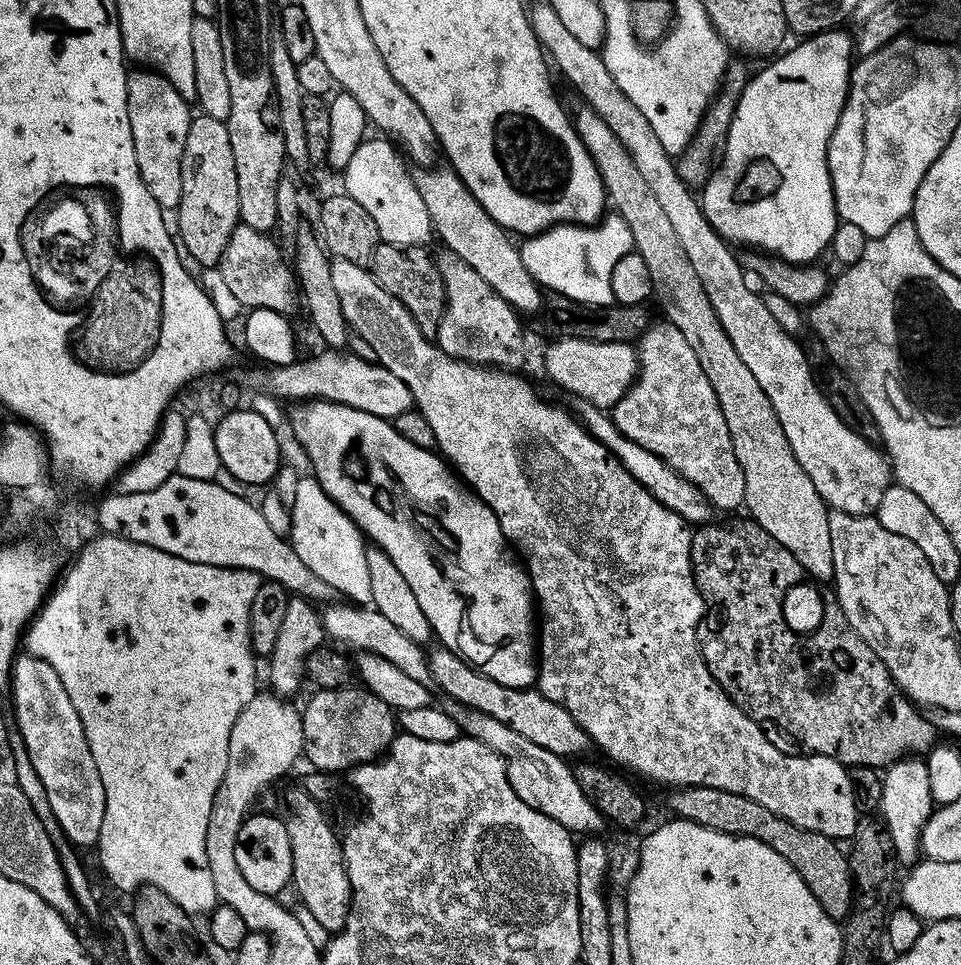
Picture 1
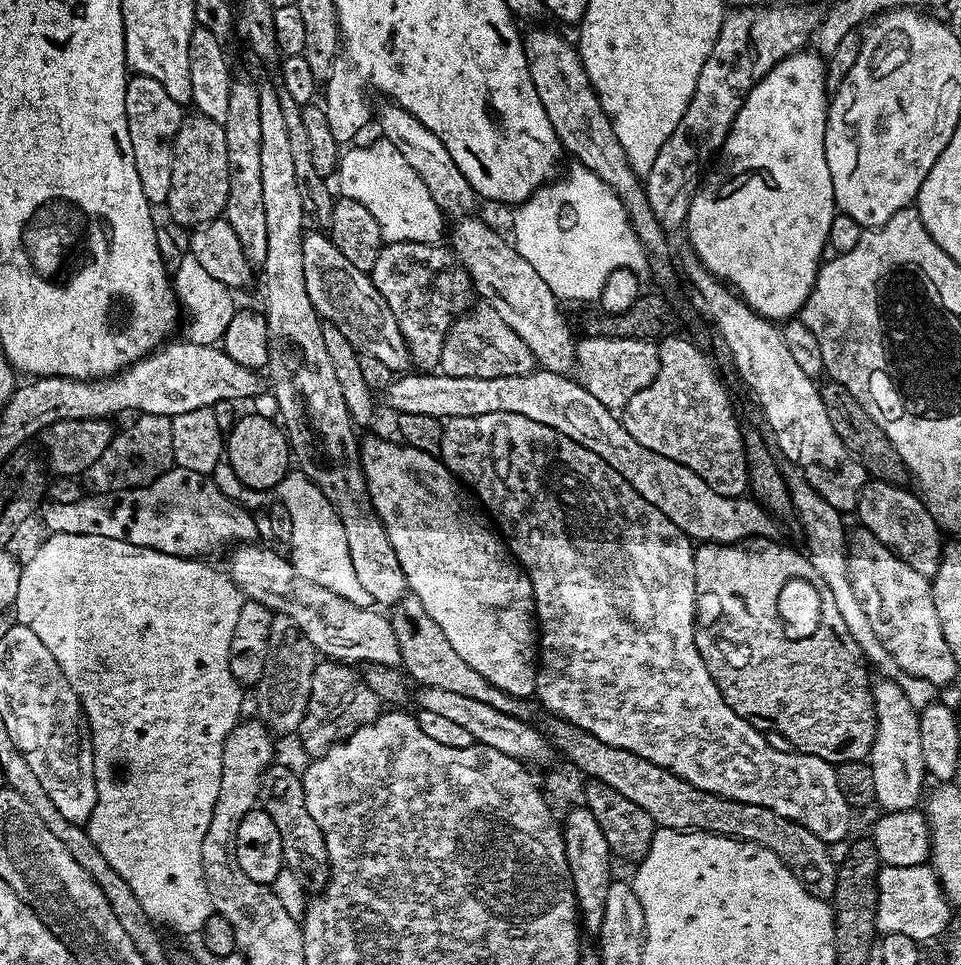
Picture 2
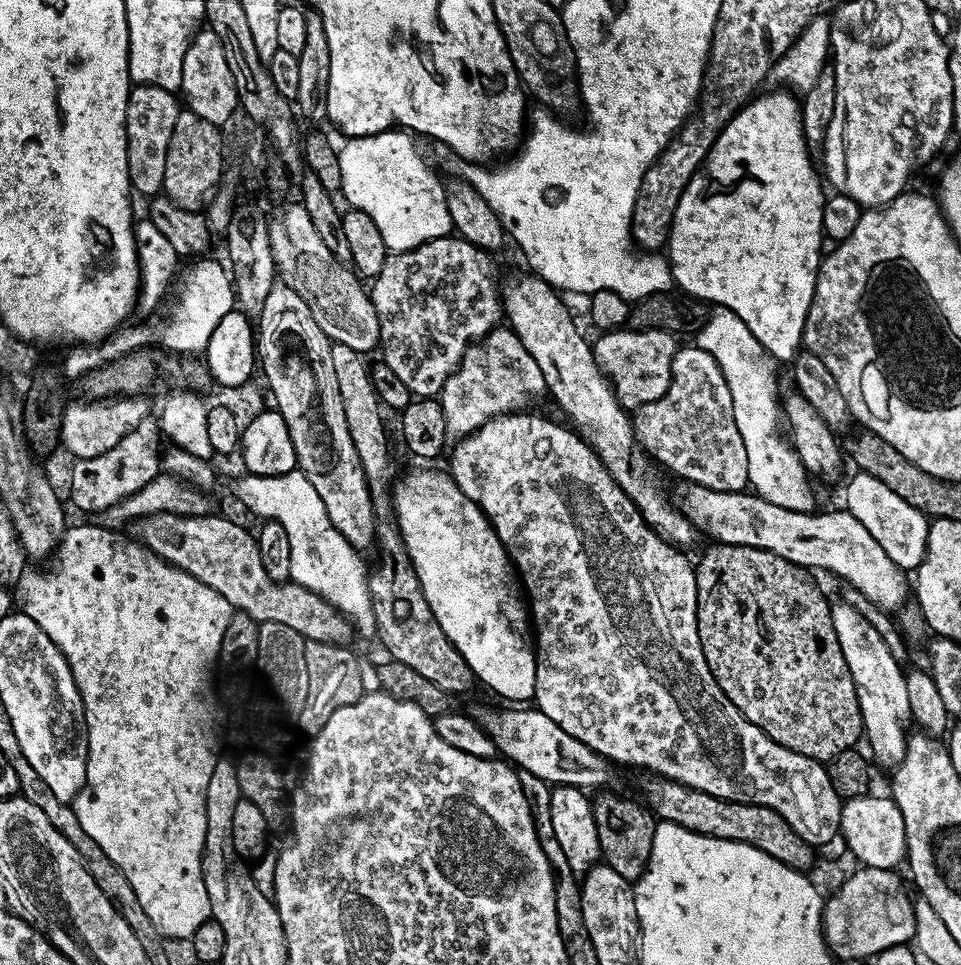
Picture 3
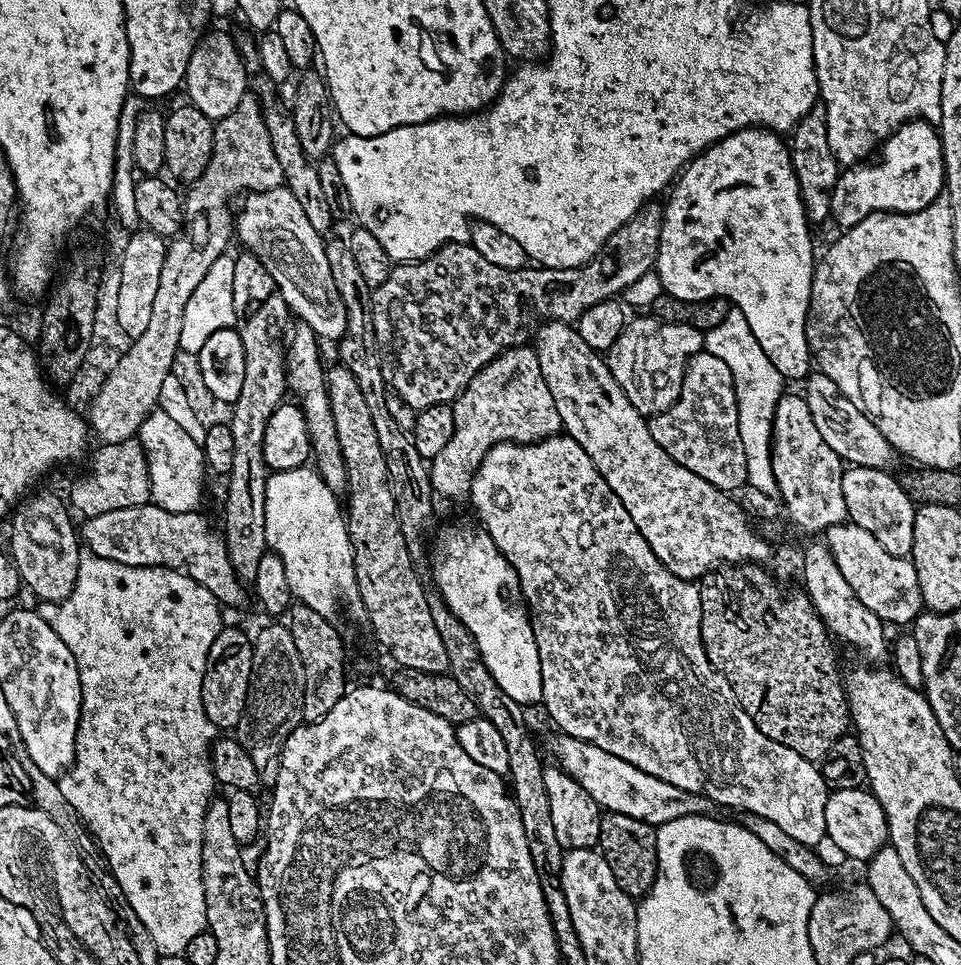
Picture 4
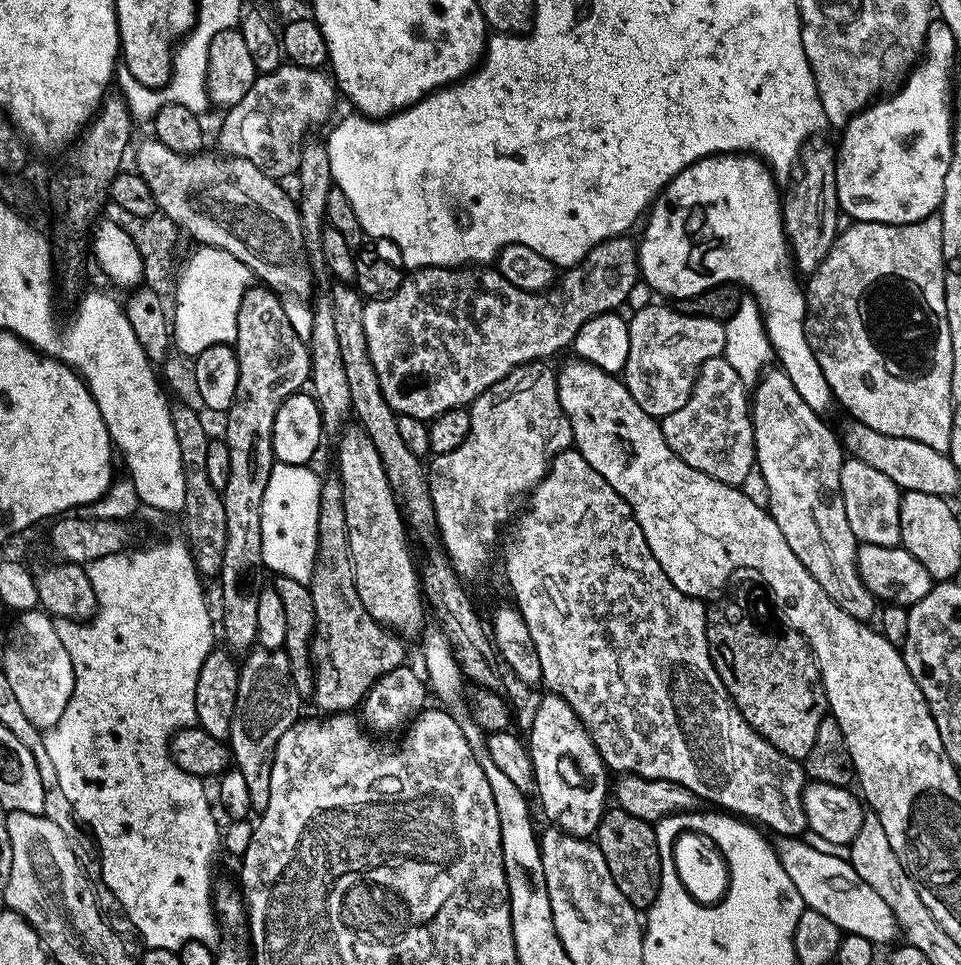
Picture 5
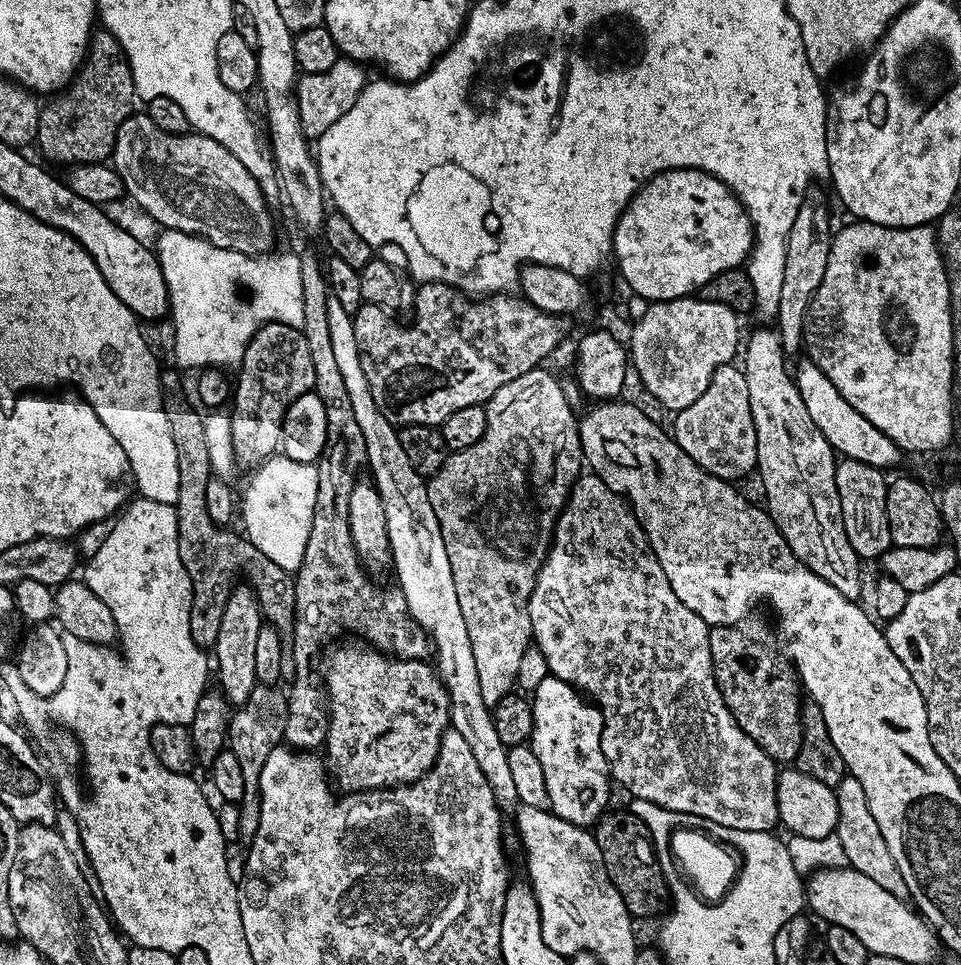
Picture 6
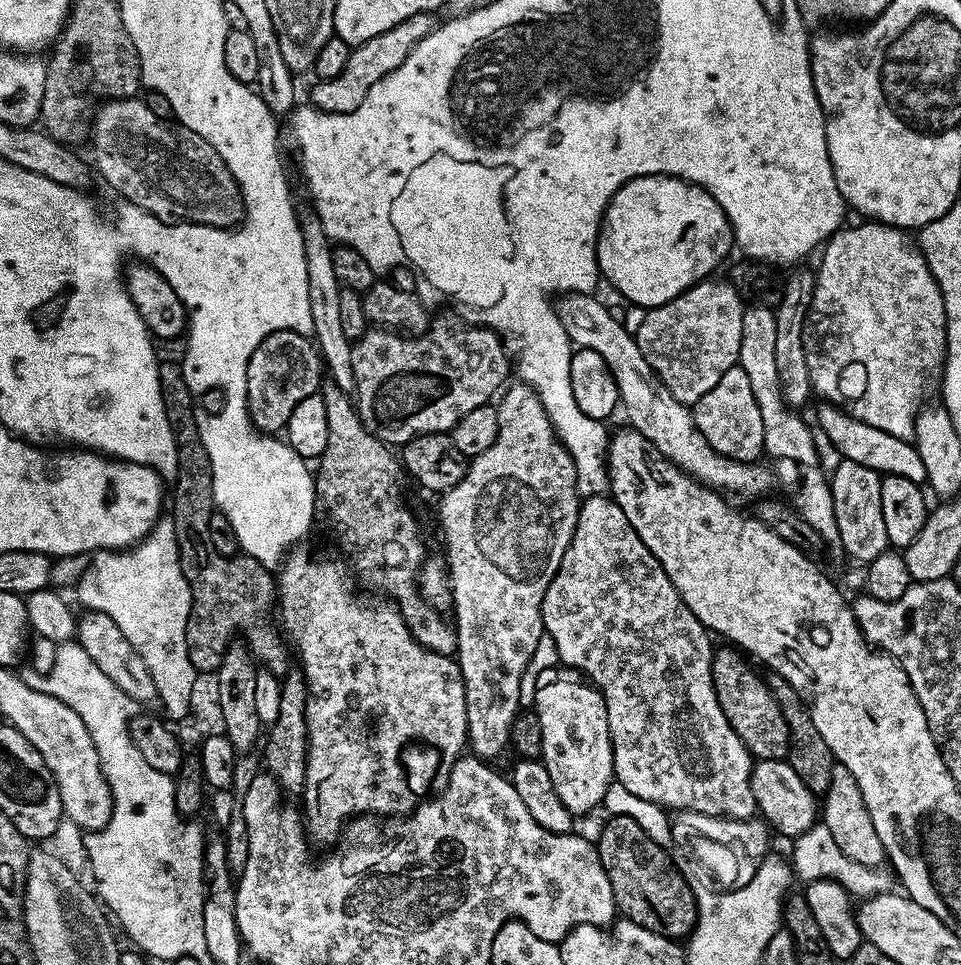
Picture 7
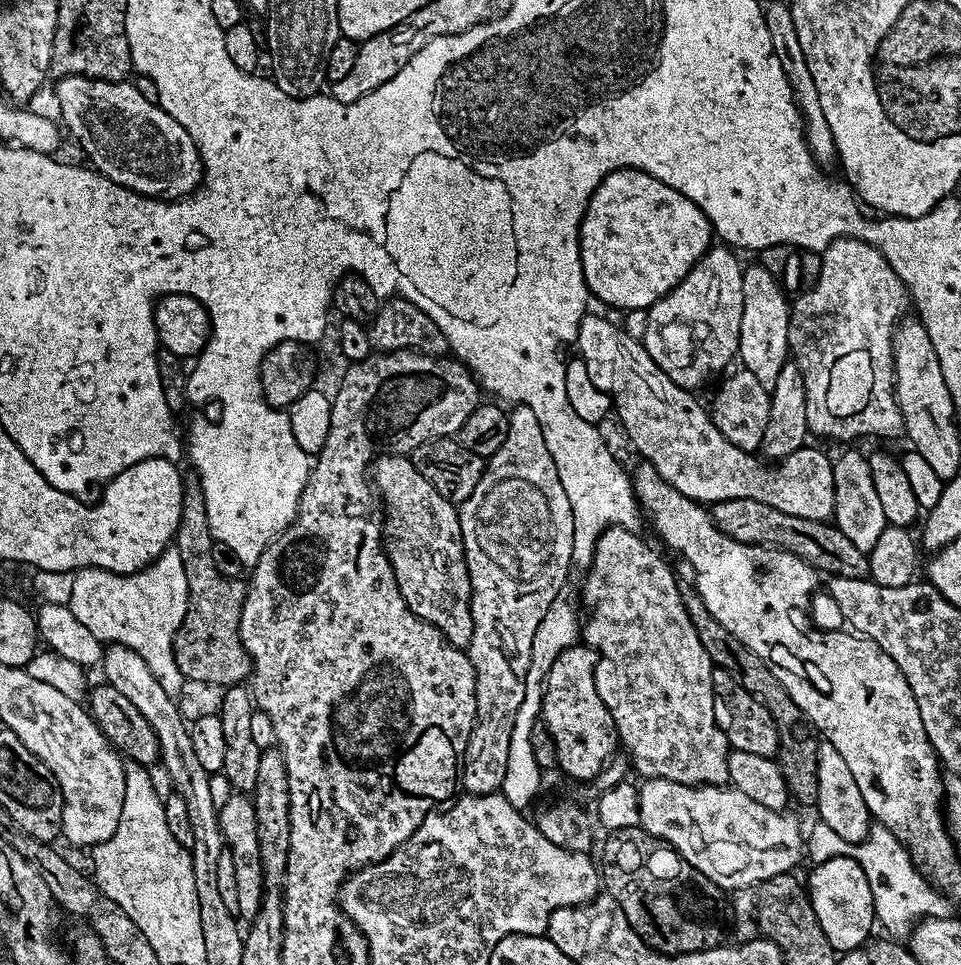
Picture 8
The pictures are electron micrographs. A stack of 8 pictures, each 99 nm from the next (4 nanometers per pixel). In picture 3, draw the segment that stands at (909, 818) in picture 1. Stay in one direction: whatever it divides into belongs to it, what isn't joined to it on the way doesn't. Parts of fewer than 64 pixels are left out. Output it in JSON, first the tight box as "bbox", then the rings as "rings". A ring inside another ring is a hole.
{"bbox":[832,602,912,769],"rings":[[[843,602],[833,603],[832,625],[834,634],[838,638],[838,646],[842,650],[842,658],[846,658],[846,666],[850,670],[850,678],[856,687],[858,694],[858,706],[862,710],[862,722],[864,723],[863,739],[868,740],[872,747],[870,756],[877,765],[891,769],[900,763],[900,759],[906,754],[909,729],[904,729],[904,720],[912,720],[910,710],[910,698],[906,694],[906,672],[901,661],[890,654],[886,642],[882,642],[882,634],[854,610],[854,606]]]}

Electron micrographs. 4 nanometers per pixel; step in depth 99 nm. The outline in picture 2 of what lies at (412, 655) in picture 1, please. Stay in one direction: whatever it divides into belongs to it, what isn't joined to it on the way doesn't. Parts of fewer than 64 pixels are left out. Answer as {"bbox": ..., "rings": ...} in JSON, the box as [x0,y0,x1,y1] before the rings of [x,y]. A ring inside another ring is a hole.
{"bbox":[226,542,400,668],"rings":[[[248,542],[237,547],[228,560],[226,571],[240,587],[247,599],[262,602],[275,615],[290,618],[298,630],[316,648],[321,657],[338,660],[345,664],[385,664],[391,668],[400,664],[398,642],[394,638],[392,621],[375,607],[354,606],[342,594],[302,578],[287,555],[279,556],[268,548],[259,548],[259,543]]]}

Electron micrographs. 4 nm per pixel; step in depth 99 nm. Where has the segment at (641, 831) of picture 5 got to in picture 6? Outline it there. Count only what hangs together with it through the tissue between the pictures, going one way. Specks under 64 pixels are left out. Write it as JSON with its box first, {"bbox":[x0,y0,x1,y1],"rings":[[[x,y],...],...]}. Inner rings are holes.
{"bbox":[594,811,670,917],"rings":[[[605,811],[594,828],[598,850],[602,850],[602,862],[606,866],[610,882],[614,882],[618,894],[622,894],[622,902],[626,902],[632,917],[656,915],[659,917],[670,900],[670,880],[661,860],[656,857],[648,827],[635,811],[612,811]]]}

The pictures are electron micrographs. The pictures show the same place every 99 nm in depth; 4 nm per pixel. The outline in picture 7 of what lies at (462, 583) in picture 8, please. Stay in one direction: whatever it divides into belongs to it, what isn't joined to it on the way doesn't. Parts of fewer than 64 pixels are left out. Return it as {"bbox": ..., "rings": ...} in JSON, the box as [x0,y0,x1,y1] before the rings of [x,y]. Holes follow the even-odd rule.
{"bbox":[314,382,456,657],"rings":[[[331,382],[325,383],[322,388],[322,395],[324,398],[324,405],[326,406],[326,426],[328,427],[328,445],[326,450],[318,458],[318,464],[320,464],[320,469],[317,467],[314,472],[314,479],[316,482],[316,499],[318,501],[319,507],[324,508],[328,511],[328,524],[332,527],[332,532],[336,535],[336,540],[340,543],[340,548],[345,552],[343,555],[346,557],[347,563],[350,565],[351,571],[354,573],[355,579],[359,581],[361,585],[364,584],[376,594],[383,594],[391,603],[396,605],[396,608],[402,614],[402,618],[406,622],[406,626],[411,630],[414,639],[419,642],[422,646],[426,646],[430,650],[434,650],[438,654],[443,656],[455,657],[456,655],[456,629],[454,627],[453,621],[448,620],[443,616],[441,609],[437,605],[430,604],[425,598],[424,593],[420,591],[417,581],[413,579],[419,573],[425,559],[426,553],[424,553],[424,548],[420,545],[420,524],[416,521],[416,516],[411,512],[410,509],[404,505],[404,500],[400,497],[400,476],[402,477],[402,464],[398,459],[397,453],[393,451],[389,445],[385,444],[383,440],[379,440],[374,434],[370,434],[366,430],[366,426],[361,422],[359,413],[356,411],[353,401],[350,399],[349,393],[343,392],[337,384]]]}

